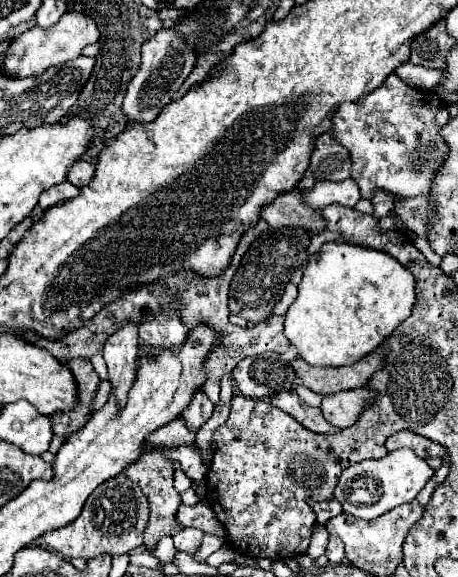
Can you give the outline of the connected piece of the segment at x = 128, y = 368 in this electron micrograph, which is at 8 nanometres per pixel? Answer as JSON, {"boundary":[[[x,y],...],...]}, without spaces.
{"boundary":[[[125,324],[119,332],[115,332],[103,350],[103,358],[109,370],[111,392],[117,400],[117,408],[125,406],[125,398],[129,388],[133,386],[137,372],[137,324]]]}

